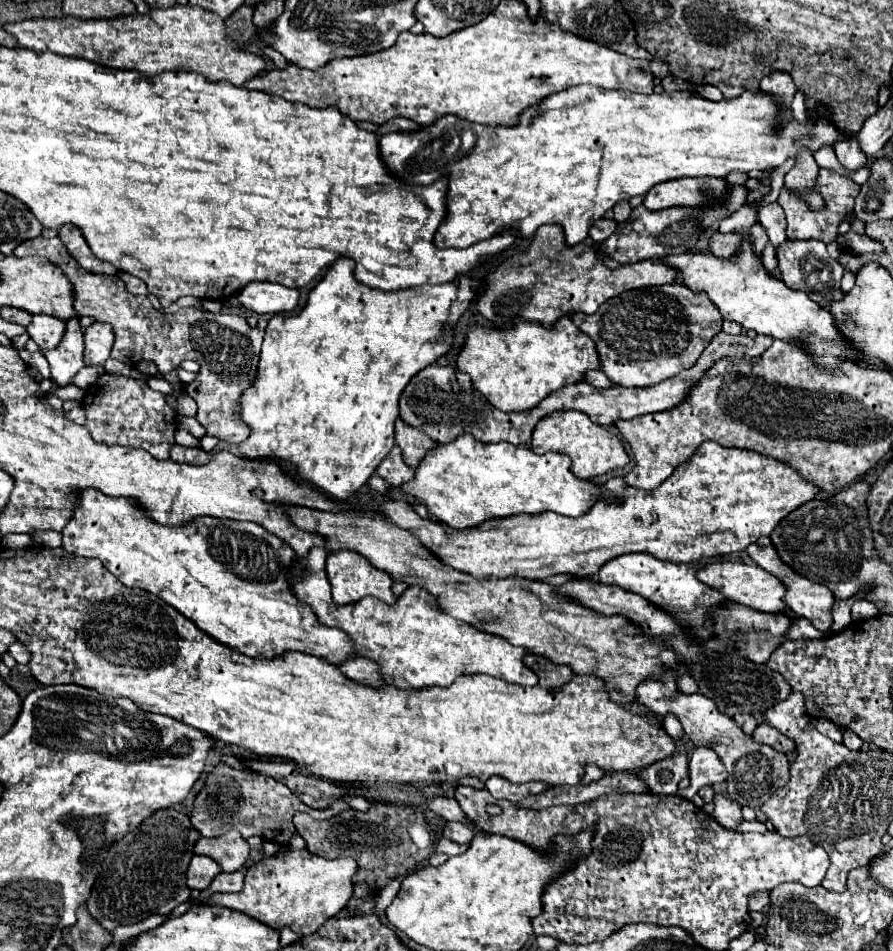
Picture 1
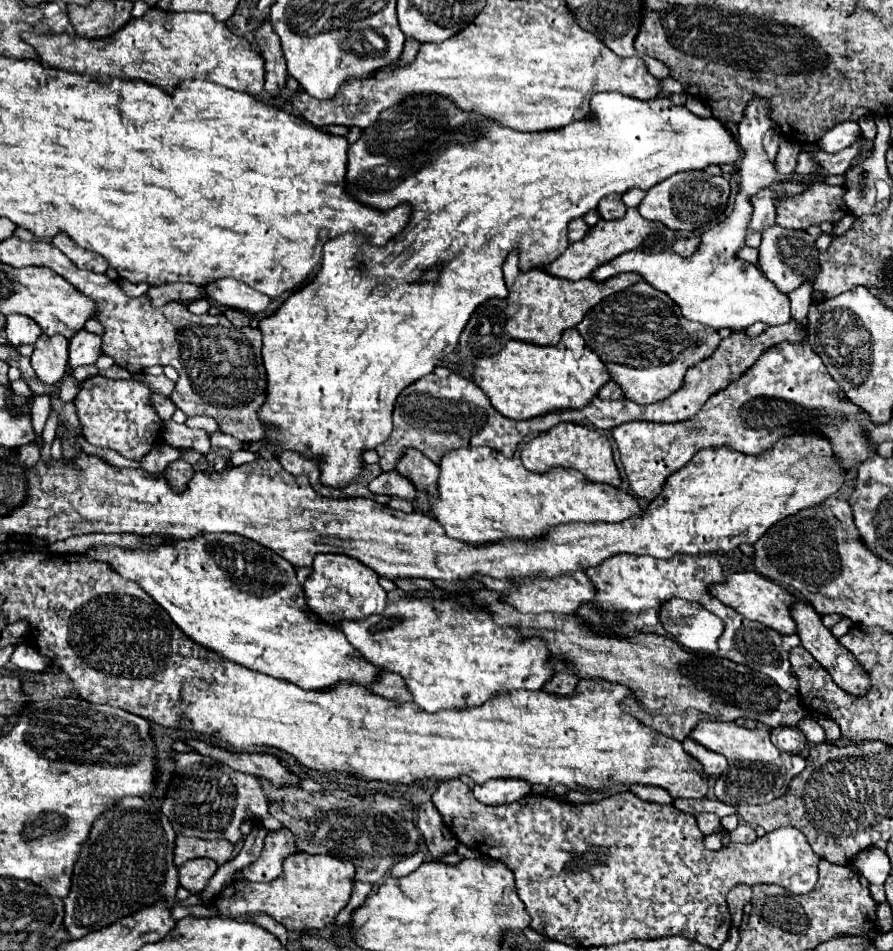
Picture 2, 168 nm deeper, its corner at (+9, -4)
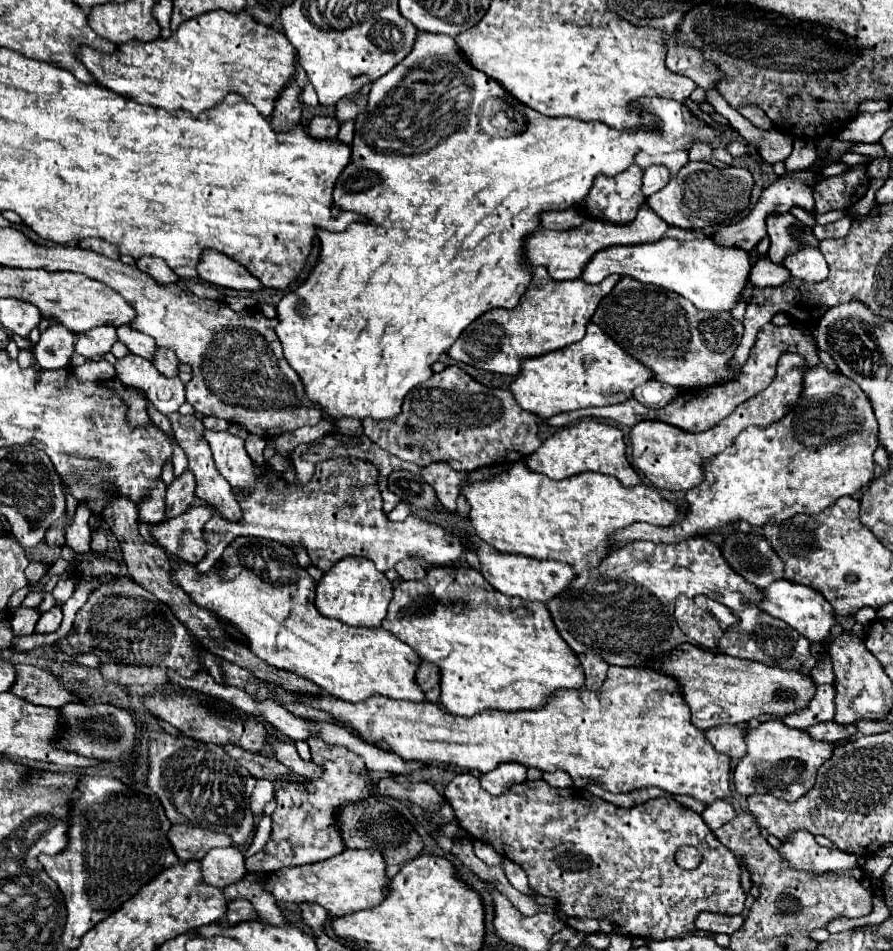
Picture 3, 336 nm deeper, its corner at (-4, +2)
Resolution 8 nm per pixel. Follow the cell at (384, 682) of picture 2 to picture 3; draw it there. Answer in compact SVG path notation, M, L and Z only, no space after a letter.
M423 662L421 668L417 670L417 684L421 686L421 690L425 692L429 702L437 702L439 700L439 692L441 692L441 670L439 666L433 666L431 662Z

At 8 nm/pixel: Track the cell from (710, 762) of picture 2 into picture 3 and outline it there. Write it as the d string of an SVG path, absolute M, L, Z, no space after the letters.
M717 726L717 728L709 728L705 730L707 740L723 754L727 754L733 762L741 760L745 756L745 736L747 736L747 728L745 726Z

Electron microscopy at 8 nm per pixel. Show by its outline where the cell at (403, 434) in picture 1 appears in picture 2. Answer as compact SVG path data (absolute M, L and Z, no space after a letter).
M408 448L398 464L396 470L408 478L416 488L420 490L428 490L428 492L436 492L436 480L438 480L438 464L434 464L432 460L428 460L424 454L420 454L416 448Z

